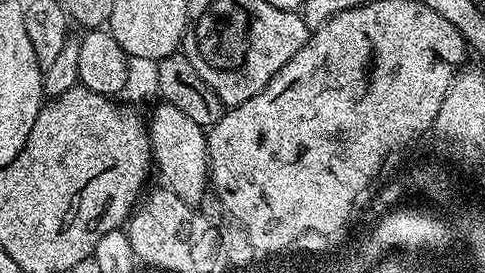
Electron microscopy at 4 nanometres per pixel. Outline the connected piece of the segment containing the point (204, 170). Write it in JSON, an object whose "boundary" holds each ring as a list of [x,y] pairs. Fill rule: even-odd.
{"boundary":[[[157,103],[153,114],[147,117],[147,143],[153,148],[155,169],[161,172],[164,188],[170,189],[179,199],[188,205],[196,206],[197,200],[207,193],[209,181],[209,152],[207,151],[207,133],[195,119],[183,115],[179,107]]]}

